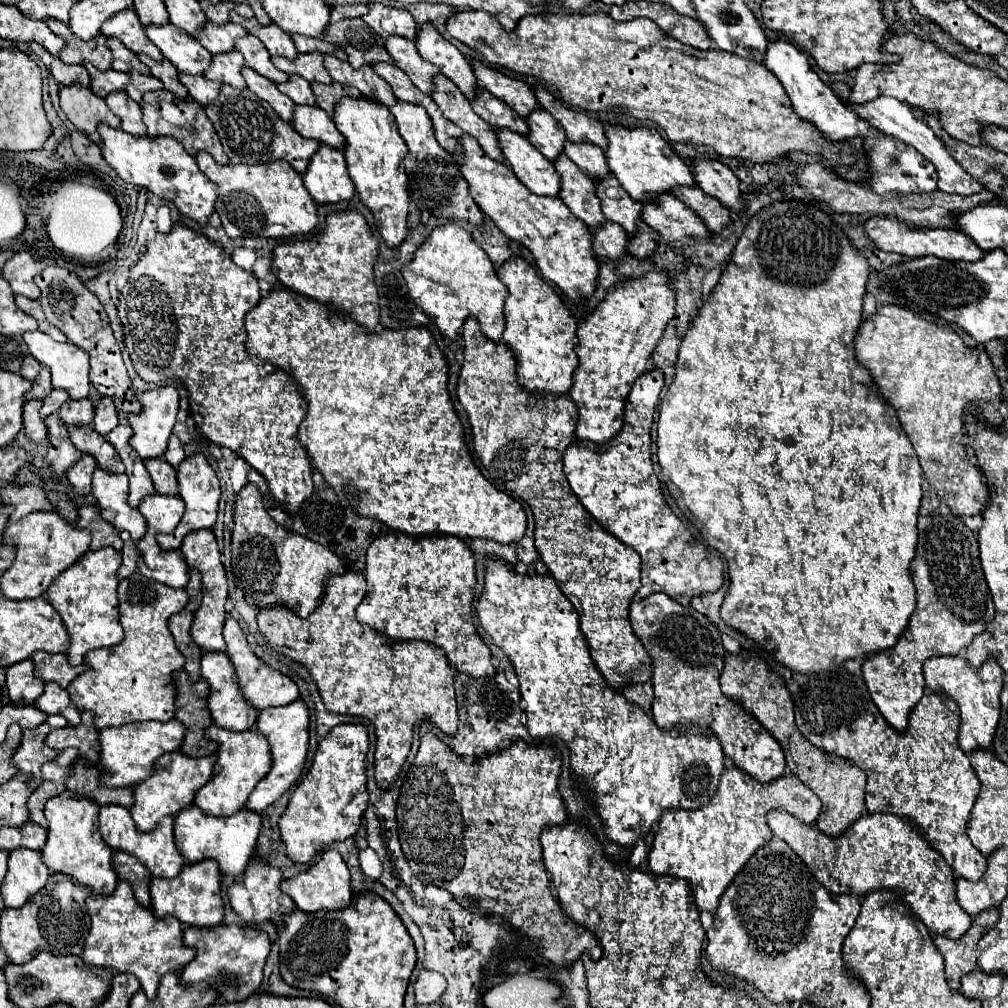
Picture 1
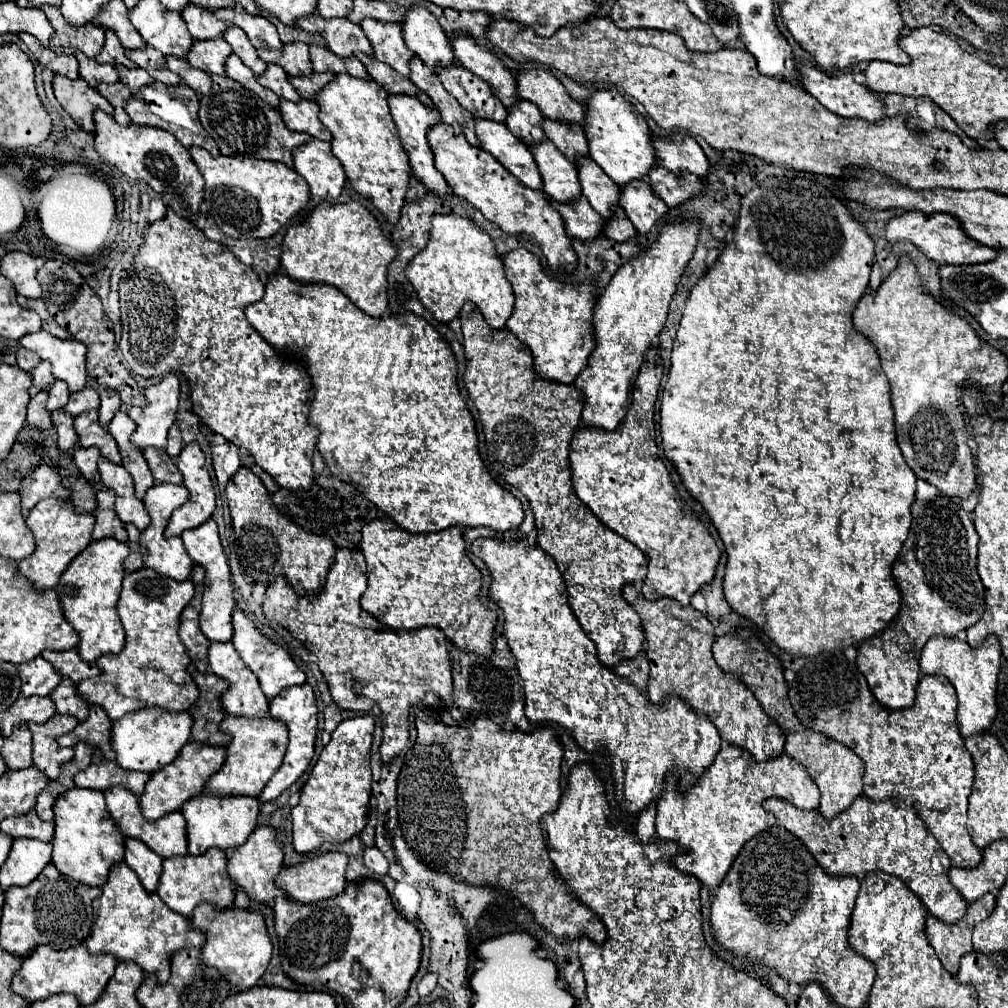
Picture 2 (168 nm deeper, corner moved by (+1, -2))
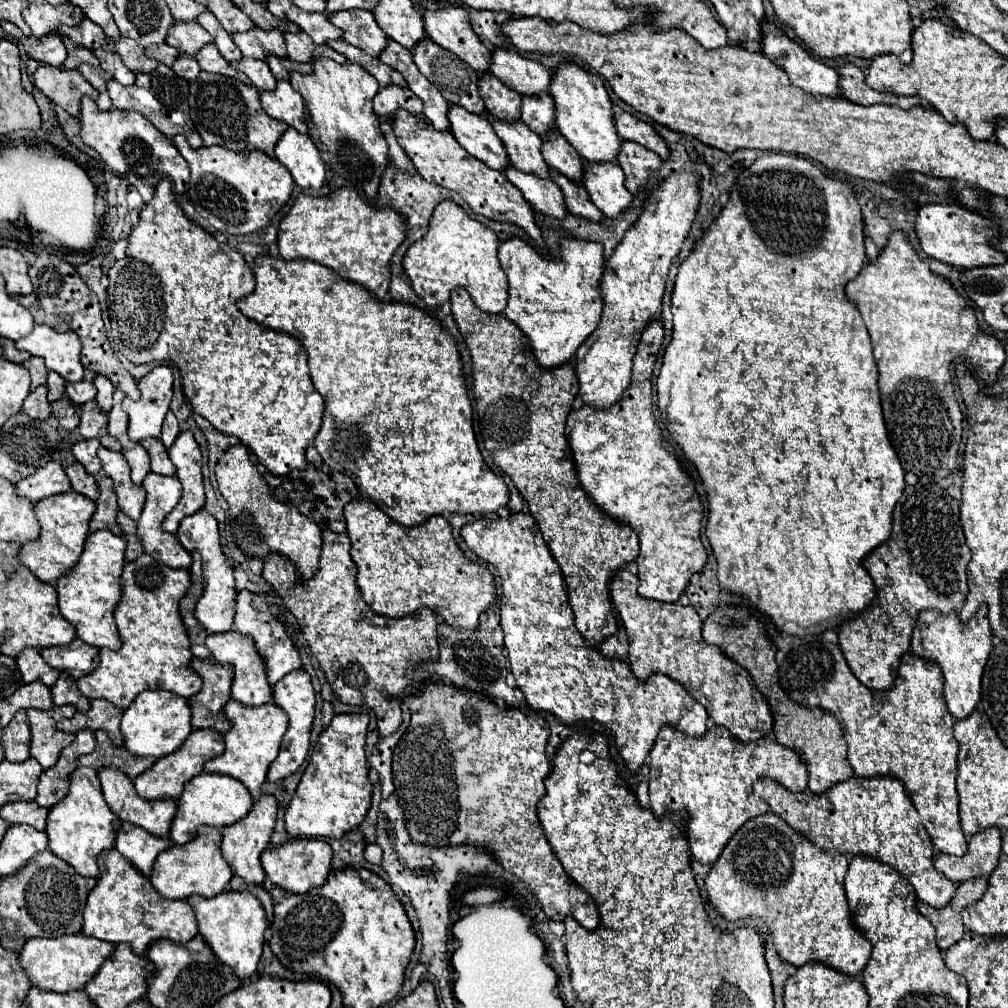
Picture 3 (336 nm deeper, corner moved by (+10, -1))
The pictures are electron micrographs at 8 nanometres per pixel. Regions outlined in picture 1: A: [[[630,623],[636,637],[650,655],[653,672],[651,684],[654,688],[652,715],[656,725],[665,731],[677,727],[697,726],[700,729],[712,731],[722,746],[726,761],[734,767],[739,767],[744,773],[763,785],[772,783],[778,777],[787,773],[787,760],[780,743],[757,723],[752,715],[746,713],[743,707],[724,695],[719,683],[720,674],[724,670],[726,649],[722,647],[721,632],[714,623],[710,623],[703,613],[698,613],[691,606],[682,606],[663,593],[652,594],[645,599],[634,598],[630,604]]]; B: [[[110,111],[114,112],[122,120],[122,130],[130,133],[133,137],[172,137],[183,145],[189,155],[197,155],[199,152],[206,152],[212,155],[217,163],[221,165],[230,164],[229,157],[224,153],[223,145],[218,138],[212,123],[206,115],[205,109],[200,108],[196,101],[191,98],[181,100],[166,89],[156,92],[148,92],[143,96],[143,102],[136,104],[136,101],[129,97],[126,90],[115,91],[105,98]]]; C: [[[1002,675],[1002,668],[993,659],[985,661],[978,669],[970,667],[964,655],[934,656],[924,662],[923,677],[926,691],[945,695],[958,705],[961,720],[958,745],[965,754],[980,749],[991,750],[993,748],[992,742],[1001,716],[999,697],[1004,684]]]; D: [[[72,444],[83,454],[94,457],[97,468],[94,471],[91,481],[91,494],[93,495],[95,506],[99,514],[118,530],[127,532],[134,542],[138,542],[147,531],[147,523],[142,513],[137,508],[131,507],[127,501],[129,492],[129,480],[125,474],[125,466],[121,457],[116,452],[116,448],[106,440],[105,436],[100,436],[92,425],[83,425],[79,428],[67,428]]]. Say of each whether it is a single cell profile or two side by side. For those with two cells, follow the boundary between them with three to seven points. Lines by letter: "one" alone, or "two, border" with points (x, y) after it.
A: one
B: two, border (141, 104), (142, 122), (147, 136)
C: one
D: two, border (97, 468), (102, 468), (106, 472), (124, 474)

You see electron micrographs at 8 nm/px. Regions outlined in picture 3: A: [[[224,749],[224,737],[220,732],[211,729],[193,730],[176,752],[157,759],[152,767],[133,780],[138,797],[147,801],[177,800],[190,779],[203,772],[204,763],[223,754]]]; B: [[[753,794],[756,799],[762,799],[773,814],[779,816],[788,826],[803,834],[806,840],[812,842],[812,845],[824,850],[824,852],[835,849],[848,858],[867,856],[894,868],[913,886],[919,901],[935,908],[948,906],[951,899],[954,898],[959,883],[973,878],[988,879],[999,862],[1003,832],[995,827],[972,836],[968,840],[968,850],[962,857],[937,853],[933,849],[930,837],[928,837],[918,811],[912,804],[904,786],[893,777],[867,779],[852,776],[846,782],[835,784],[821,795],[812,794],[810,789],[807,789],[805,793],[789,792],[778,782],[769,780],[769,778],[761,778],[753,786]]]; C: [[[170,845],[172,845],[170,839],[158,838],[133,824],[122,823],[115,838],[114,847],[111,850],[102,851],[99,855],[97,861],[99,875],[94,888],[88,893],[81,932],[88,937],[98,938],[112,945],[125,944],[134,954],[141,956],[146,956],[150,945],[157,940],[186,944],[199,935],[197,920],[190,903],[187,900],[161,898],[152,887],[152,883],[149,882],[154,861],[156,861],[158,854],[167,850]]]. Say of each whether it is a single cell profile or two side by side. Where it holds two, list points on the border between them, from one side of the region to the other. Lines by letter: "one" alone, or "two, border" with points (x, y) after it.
A: one
B: two, border (936, 852), (932, 858), (933, 866), (957, 884)
C: two, border (113, 848), (131, 863), (148, 877)

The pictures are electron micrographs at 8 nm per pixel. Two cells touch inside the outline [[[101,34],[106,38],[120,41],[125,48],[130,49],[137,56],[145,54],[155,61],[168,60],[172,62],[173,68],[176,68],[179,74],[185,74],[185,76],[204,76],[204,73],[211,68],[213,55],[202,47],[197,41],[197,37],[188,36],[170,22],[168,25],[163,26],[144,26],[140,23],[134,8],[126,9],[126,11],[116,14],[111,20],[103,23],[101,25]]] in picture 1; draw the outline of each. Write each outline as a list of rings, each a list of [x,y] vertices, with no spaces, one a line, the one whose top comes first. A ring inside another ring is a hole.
[[[134,8],[116,14],[101,25],[101,34],[113,38],[135,55],[145,54],[155,61],[165,61],[164,55],[156,45],[148,40],[145,26],[140,23]]]
[[[172,23],[145,26],[145,32],[148,40],[160,49],[165,60],[172,62],[179,74],[204,76],[211,68],[213,55],[202,47],[197,37],[188,36]]]

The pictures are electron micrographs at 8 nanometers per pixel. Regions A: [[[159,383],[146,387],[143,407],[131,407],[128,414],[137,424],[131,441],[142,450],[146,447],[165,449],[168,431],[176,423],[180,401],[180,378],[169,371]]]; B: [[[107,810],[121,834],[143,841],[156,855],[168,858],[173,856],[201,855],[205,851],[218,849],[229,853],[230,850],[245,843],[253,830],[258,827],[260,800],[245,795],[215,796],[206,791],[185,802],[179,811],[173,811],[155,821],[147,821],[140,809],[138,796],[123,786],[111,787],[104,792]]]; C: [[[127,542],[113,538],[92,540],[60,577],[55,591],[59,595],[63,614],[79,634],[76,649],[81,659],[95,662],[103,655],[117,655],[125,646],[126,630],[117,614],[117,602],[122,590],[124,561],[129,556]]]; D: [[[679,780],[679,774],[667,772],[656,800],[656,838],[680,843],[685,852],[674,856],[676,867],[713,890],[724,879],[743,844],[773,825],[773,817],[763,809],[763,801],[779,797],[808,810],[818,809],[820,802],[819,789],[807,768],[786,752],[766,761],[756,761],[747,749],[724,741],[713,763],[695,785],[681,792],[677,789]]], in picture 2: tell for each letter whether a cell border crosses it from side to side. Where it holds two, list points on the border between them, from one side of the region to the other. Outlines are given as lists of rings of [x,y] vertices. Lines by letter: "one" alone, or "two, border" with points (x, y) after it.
A: one
B: two, border (180, 810), (185, 821), (188, 853)
C: one
D: one

